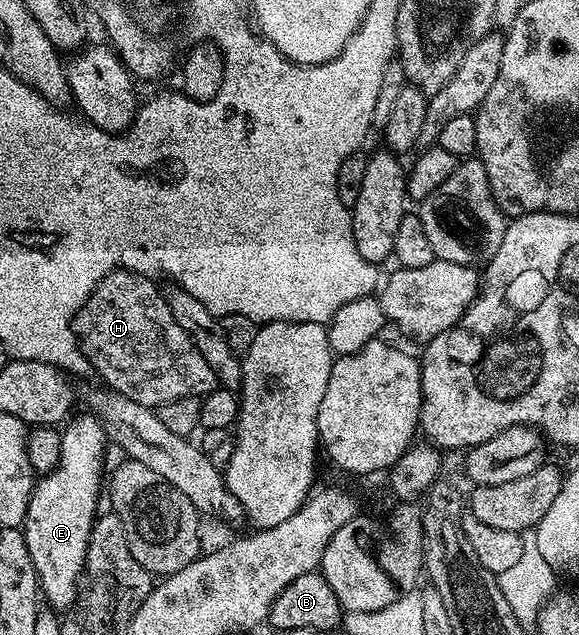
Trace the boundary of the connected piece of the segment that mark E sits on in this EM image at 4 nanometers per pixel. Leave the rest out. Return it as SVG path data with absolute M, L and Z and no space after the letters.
M90 414L77 416L66 425L66 428L68 427L67 432L65 428L62 433L63 441L59 451L59 465L52 472L40 475L36 479L35 489L31 491L27 506L27 519L21 525L23 537L29 550L29 558L35 567L35 575L38 587L41 589L42 599L48 600L46 603L55 610L60 610L59 608L63 608L62 610L70 609L77 599L76 584L83 572L83 562L87 553L91 527L94 526L97 519L95 507L99 504L99 483L102 485L105 480L105 472L103 476L103 451L109 448L108 438L99 421Z

